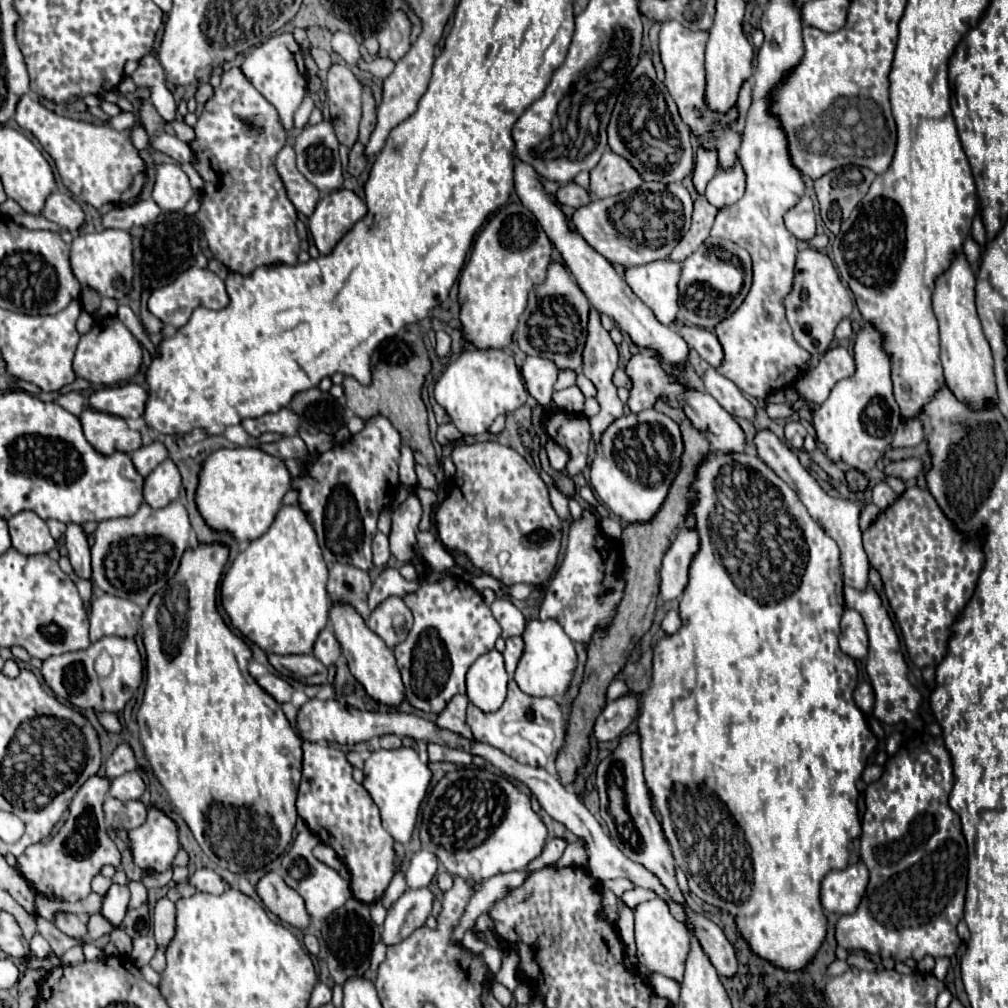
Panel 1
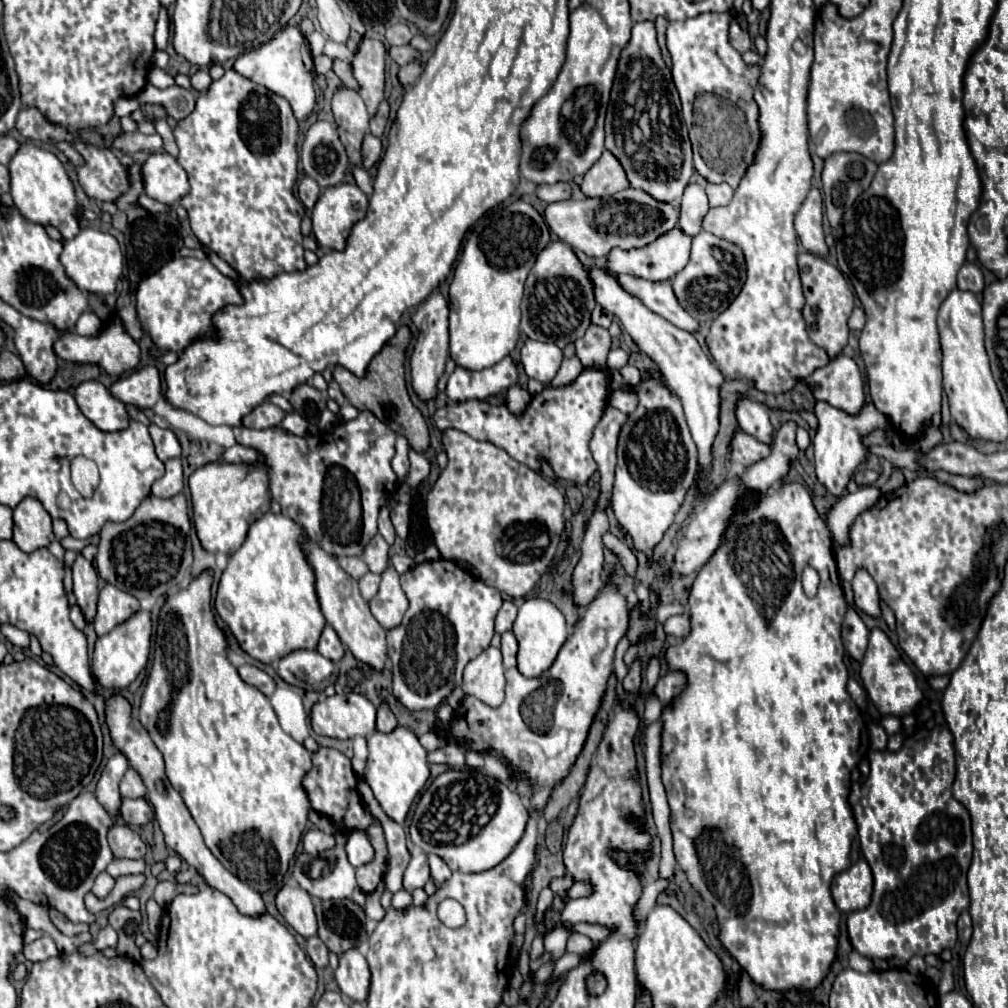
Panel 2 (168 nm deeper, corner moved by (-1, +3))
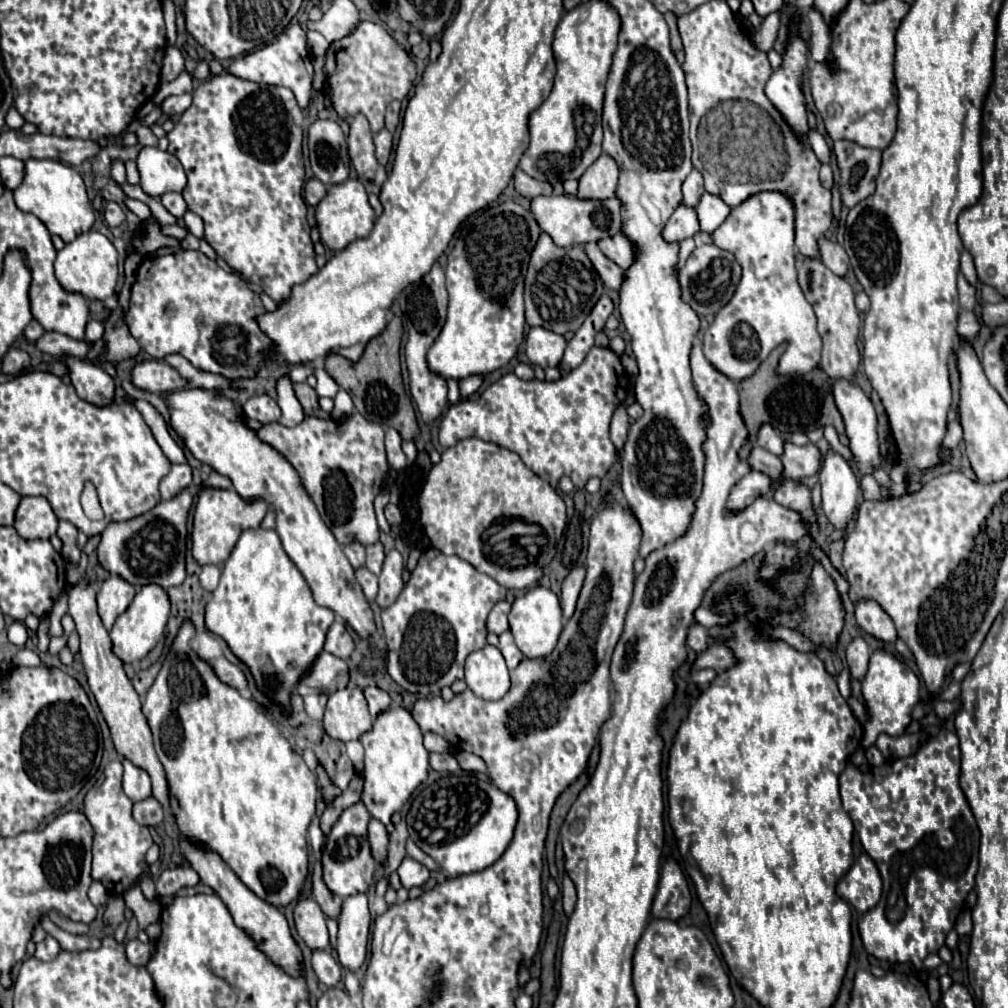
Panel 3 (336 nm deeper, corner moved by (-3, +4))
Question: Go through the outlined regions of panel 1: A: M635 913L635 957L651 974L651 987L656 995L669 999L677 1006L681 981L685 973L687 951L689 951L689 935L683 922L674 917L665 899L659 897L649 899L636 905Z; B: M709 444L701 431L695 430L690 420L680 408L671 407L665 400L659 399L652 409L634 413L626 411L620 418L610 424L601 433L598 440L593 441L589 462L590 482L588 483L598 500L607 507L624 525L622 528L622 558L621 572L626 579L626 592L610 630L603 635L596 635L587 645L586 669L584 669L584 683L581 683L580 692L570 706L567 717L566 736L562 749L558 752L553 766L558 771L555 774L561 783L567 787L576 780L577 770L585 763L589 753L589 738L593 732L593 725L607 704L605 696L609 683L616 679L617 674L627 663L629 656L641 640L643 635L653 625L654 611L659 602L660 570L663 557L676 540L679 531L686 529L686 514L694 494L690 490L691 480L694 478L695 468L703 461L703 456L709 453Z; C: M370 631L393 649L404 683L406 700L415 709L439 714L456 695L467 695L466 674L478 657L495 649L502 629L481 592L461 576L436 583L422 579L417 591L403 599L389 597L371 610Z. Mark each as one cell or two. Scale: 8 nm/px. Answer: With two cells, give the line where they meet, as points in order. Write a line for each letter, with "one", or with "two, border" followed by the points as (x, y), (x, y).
A: two, border (651, 974), (664, 974), (680, 982)
B: two, border (652, 408), (676, 423), (682, 452), (666, 496), (654, 514), (645, 522), (624, 524)
C: two, border (403, 600), (405, 606), (411, 612), (412, 623), (405, 638), (393, 650)

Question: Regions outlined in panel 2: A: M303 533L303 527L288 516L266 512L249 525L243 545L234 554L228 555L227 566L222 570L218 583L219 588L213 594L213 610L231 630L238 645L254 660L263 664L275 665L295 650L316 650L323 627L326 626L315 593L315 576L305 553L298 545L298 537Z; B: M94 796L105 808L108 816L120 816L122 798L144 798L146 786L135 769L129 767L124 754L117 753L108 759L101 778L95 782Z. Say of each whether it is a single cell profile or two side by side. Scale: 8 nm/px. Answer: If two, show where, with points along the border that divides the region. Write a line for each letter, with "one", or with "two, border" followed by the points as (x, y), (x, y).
A: one
B: two, border (128, 766), (119, 782), (119, 793), (122, 797)

